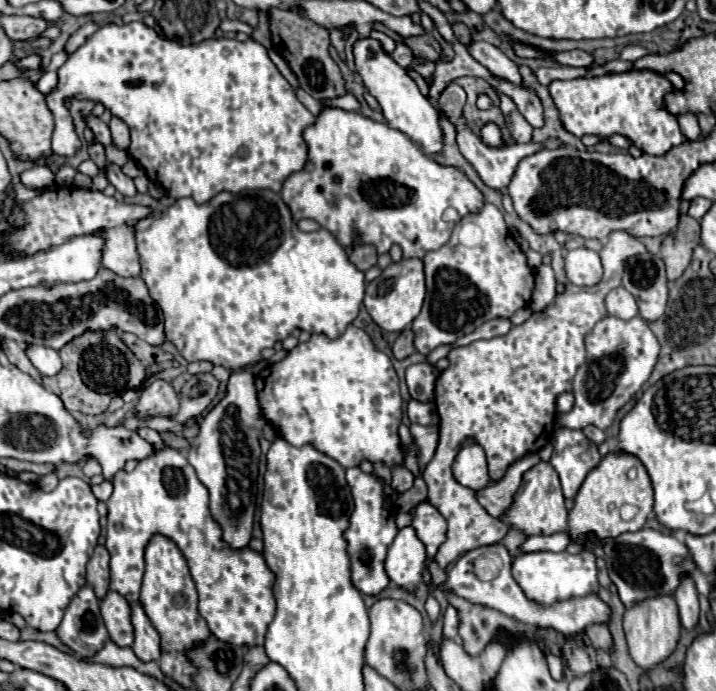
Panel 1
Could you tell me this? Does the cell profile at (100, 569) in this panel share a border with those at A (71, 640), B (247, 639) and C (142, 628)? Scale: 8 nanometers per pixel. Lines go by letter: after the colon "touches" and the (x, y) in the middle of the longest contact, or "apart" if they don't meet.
A: touches (93, 591)
B: touches (108, 565)
C: apart

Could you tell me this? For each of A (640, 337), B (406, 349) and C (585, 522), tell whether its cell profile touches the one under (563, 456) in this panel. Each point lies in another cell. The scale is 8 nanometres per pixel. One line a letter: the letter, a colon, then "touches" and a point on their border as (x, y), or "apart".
A: touches (571, 428)
B: apart
C: touches (586, 476)

